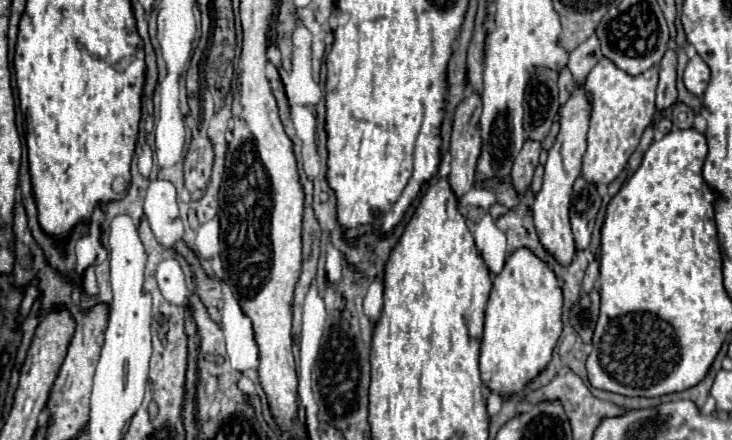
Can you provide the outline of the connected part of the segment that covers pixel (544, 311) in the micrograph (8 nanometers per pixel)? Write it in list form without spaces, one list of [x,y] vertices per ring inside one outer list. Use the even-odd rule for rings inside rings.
[[[522,246],[508,256],[502,272],[494,276],[494,286],[486,306],[486,324],[480,350],[482,380],[488,384],[490,390],[498,392],[502,398],[506,398],[510,392],[518,392],[530,378],[534,378],[550,362],[560,332],[562,332],[562,292],[558,286],[558,278],[548,262],[540,260],[530,248]]]

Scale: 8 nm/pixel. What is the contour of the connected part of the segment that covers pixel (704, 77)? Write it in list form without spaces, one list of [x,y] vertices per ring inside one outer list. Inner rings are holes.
[[[694,56],[694,58],[688,62],[682,80],[684,80],[686,90],[688,90],[690,94],[694,94],[694,96],[700,98],[700,96],[704,94],[706,86],[708,86],[710,68],[706,66],[706,62],[704,62],[700,56]]]

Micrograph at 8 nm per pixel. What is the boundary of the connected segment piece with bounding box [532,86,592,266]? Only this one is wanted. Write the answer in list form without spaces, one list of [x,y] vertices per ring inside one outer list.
[[[584,86],[574,88],[572,96],[558,108],[560,132],[556,136],[554,146],[548,150],[548,160],[544,164],[544,168],[546,168],[544,184],[542,184],[542,190],[536,194],[536,200],[534,200],[534,206],[532,206],[534,226],[538,230],[540,242],[564,266],[570,264],[570,260],[574,256],[574,248],[576,248],[574,238],[572,238],[572,230],[570,230],[568,208],[570,208],[570,196],[572,196],[574,180],[582,170],[582,154],[586,152],[586,132],[588,132],[590,112],[592,112],[592,104],[590,104],[590,96],[584,90]]]

